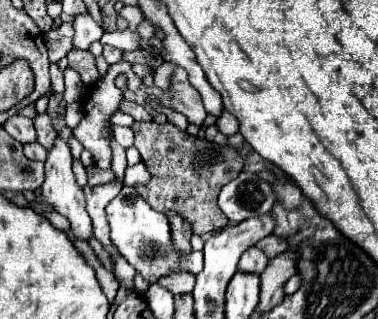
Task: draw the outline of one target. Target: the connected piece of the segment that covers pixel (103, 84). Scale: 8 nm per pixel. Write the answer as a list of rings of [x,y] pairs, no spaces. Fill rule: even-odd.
[[[121,60],[121,62],[113,64],[113,66],[109,66],[109,72],[95,82],[95,86],[93,86],[85,106],[83,106],[83,118],[81,118],[81,122],[73,130],[75,138],[93,154],[95,166],[99,166],[99,168],[109,168],[111,166],[111,146],[109,146],[109,126],[107,124],[111,124],[109,122],[111,114],[115,110],[119,110],[119,104],[121,104],[121,90],[115,86],[115,78],[119,74],[127,76],[127,88],[129,90],[137,90],[141,86],[141,78],[131,72],[131,64],[129,62]]]

